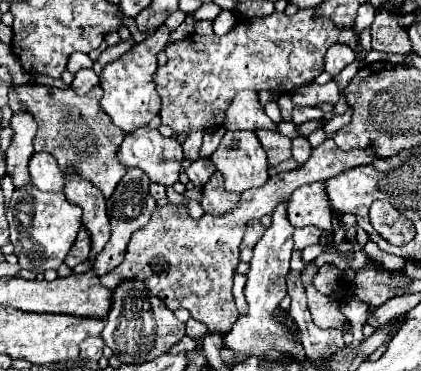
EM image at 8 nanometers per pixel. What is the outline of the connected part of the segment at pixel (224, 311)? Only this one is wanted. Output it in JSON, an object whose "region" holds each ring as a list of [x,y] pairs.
{"region":[[[347,109],[343,115],[335,115],[333,119],[329,119],[329,123],[323,127],[327,139],[313,149],[307,163],[299,165],[293,171],[269,177],[269,181],[263,187],[247,189],[241,195],[237,209],[225,213],[223,217],[203,215],[199,221],[195,221],[185,207],[173,207],[173,205],[157,207],[151,215],[151,221],[145,227],[137,229],[129,241],[125,259],[119,265],[121,269],[127,271],[123,279],[131,277],[143,279],[149,291],[161,301],[165,301],[169,309],[179,309],[179,307],[189,309],[193,319],[203,321],[207,325],[209,333],[217,333],[223,338],[239,317],[233,297],[233,275],[239,265],[239,245],[247,221],[261,219],[263,215],[273,215],[273,209],[281,201],[287,201],[291,193],[301,185],[327,181],[335,175],[345,173],[347,169],[377,161],[373,157],[371,148],[341,151],[335,145],[333,133],[349,121],[351,121],[351,109]]]}

